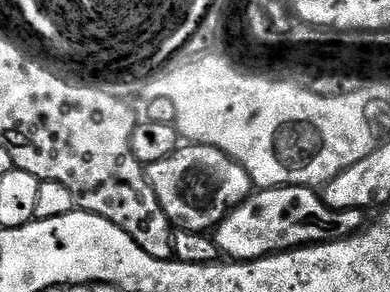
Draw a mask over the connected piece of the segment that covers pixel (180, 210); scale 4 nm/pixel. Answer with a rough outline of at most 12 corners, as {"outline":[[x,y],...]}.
{"outline":[[182,145],[145,175],[174,227],[217,225],[255,190],[214,146]]}

